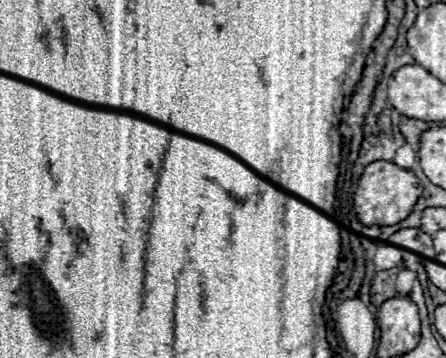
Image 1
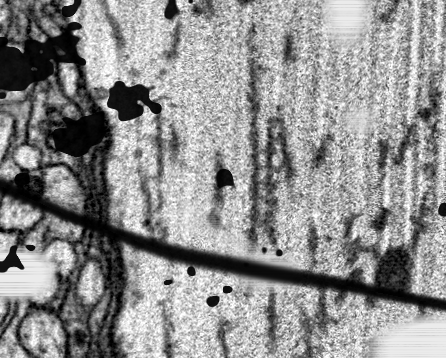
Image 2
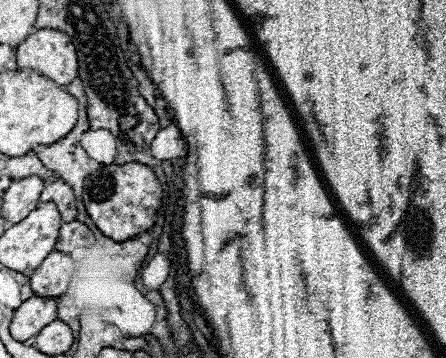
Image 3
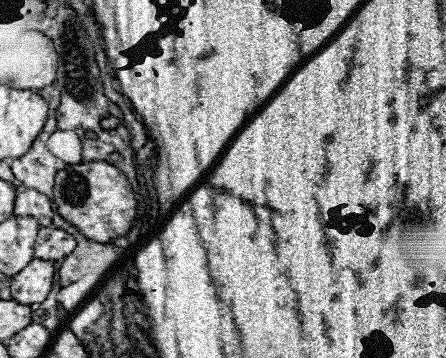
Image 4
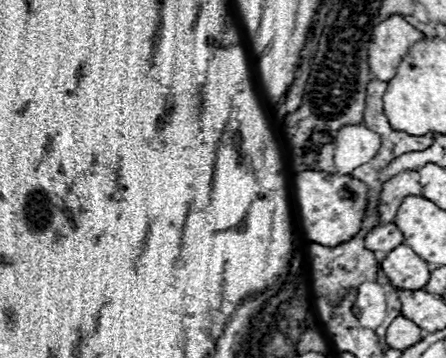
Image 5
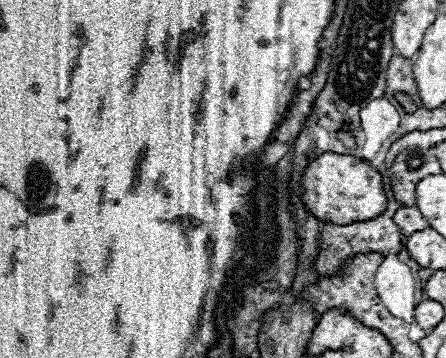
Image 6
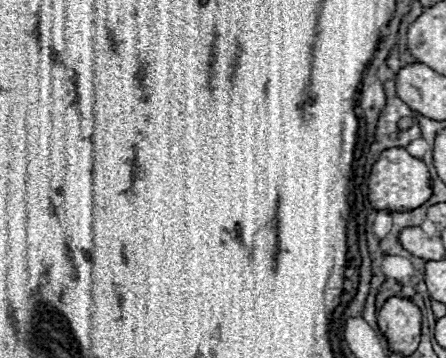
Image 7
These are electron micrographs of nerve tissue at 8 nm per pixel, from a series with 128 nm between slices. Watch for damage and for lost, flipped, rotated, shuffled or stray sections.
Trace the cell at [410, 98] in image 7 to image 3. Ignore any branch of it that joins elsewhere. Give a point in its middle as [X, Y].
[48, 54]

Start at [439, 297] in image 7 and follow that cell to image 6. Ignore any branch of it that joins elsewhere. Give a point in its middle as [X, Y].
[430, 250]

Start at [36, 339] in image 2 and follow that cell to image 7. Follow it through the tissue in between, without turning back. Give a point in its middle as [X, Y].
[400, 319]

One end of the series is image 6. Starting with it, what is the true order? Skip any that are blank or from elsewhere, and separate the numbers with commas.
6, 5, 3, 4, 2, 1, 7

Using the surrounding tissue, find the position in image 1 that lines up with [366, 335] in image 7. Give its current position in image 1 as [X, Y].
[370, 325]

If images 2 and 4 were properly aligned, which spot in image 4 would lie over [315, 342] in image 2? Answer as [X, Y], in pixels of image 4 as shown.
[333, 352]

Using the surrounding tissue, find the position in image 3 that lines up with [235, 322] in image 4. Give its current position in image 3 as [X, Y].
[275, 326]

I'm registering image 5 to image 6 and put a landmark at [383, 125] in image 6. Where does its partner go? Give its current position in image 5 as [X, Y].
[354, 146]

